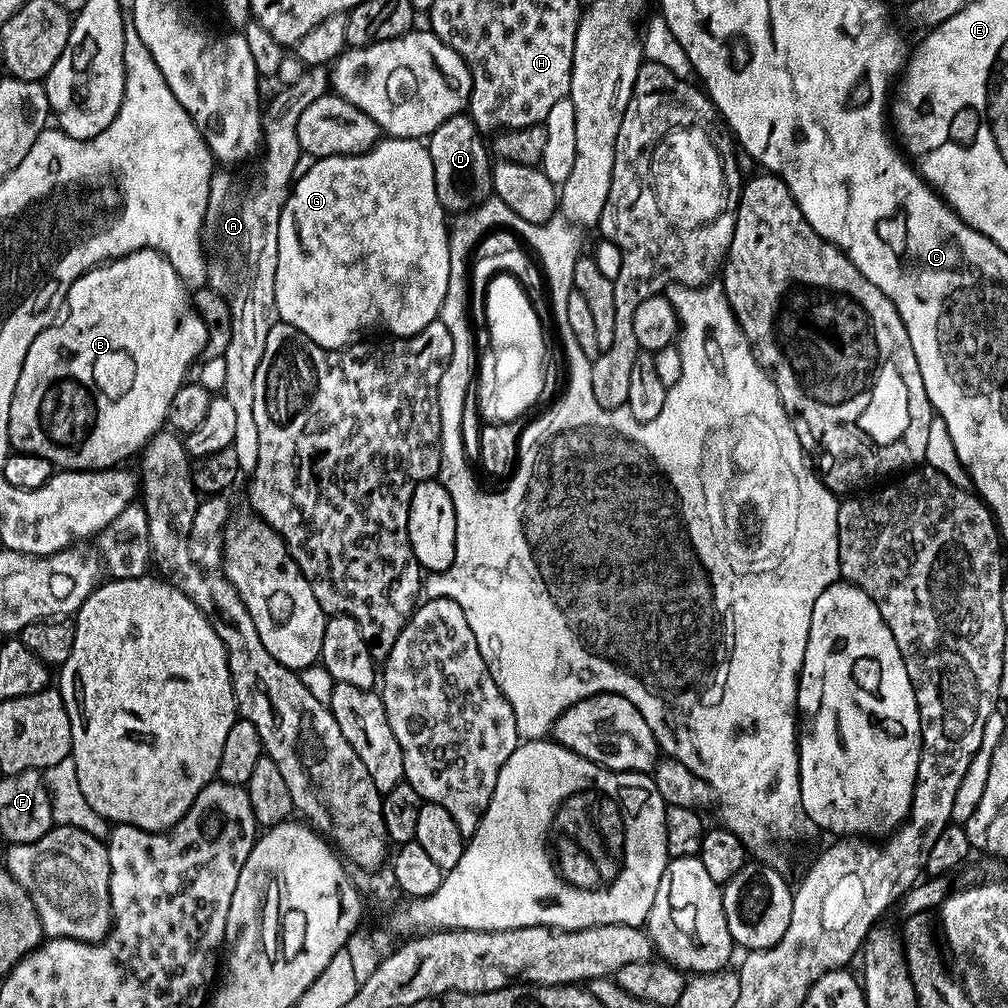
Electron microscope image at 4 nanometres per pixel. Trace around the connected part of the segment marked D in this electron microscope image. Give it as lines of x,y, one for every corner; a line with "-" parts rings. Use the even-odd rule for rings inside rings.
461,114
447,118
427,137
426,143
430,162
434,162
434,190
438,190
438,202
445,213
468,212
493,195
490,148
471,116

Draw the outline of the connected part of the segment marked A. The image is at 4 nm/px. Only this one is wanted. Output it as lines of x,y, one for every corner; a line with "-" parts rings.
312,66
293,82
289,88
284,88
272,101
265,103
262,108
264,122
264,139
260,173
249,182
248,188
243,188
238,181
232,180
231,171
216,170
212,173
206,218
200,231
200,240
204,243
204,257
208,263
207,287
212,288
230,306
232,333
230,346
226,346
226,382
222,395
234,409
235,429
232,449
238,454
238,466
241,473
250,474
258,462
258,426
254,422
254,374
258,370
258,362
262,362
262,350
266,350
266,334
270,334
270,326
278,323
276,303
274,302
274,274
278,270
278,218
282,218
282,206
294,183
298,167
296,163
302,160
298,146
298,118
302,110
314,102
314,98
322,98
330,88
330,72
324,66

